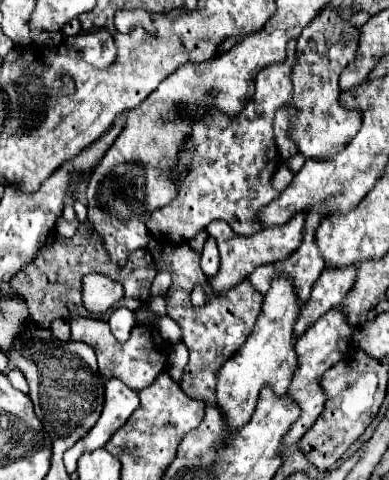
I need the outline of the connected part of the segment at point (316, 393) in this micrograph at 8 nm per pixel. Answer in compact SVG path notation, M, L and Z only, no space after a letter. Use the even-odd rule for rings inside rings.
M341 308L337 310L329 310L329 314L321 316L301 338L297 338L295 342L295 352L297 352L297 370L291 378L291 384L289 384L289 398L301 408L301 414L297 418L297 422L289 428L289 432L285 434L285 440L283 440L283 448L289 446L289 444L295 444L307 430L309 426L319 418L323 406L325 406L325 394L319 386L319 380L321 380L321 374L329 368L333 368L343 356L345 352L349 350L349 342L351 342L351 334L353 334L353 328L347 324L345 320L345 314Z

